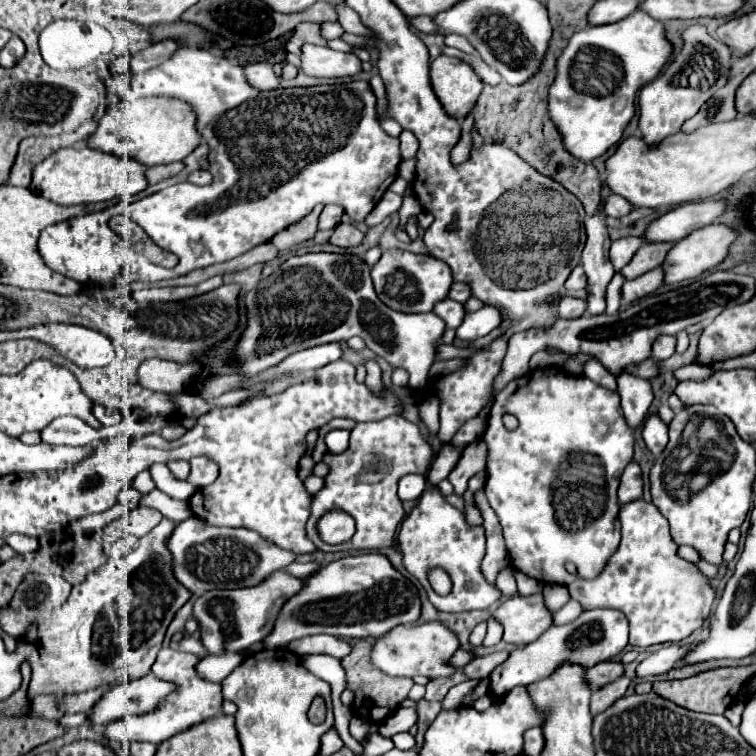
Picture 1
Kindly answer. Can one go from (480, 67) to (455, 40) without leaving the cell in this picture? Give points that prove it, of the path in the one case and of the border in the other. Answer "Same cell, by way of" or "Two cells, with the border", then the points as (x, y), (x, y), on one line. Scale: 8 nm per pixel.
Two cells, with the border (446, 45), (448, 47), (457, 48), (457, 50), (461, 50), (470, 55), (478, 55)

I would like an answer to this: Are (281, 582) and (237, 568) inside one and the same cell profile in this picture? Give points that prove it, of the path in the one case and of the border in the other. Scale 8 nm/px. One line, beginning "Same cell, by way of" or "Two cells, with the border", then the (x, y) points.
Two cells, with the border (196, 597), (202, 596), (205, 592), (208, 592), (209, 590), (255, 587), (259, 584), (262, 584), (269, 576), (274, 575), (276, 571), (285, 569)

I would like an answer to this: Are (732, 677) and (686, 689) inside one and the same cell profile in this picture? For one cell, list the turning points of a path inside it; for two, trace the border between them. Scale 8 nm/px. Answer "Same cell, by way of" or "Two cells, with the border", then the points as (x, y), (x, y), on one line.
Same cell, by way of (732, 679)

